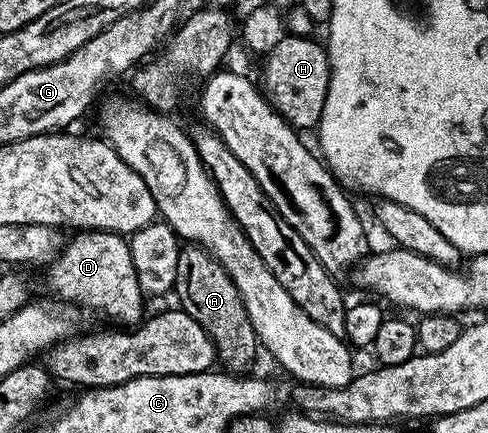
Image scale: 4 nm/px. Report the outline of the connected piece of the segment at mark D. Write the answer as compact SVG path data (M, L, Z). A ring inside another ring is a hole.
M85 230L74 235L76 238L68 237L59 255L46 267L47 286L52 290L54 297L60 302L74 304L84 311L96 310L107 318L112 318L112 323L122 324L131 328L144 321L143 301L145 295L137 272L133 268L133 256L128 239L121 234L110 234L108 230Z

